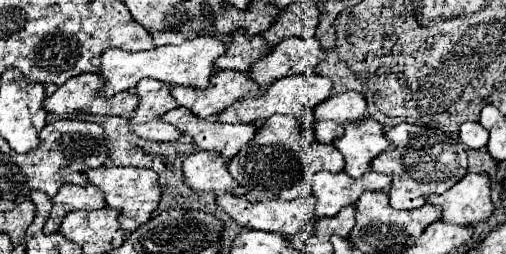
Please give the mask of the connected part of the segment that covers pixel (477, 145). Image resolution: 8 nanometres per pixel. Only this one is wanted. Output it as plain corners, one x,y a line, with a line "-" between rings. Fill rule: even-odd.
462,123
460,125
460,139
470,149
482,149
488,143
488,131
480,123

